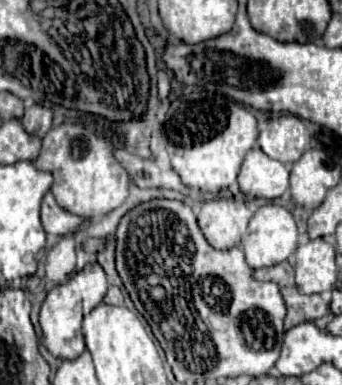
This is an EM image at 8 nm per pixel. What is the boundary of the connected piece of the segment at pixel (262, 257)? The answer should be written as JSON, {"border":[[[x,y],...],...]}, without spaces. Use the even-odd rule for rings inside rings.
{"border":[[[274,203],[258,207],[254,217],[250,219],[248,233],[242,241],[242,245],[244,245],[244,253],[246,253],[246,263],[252,269],[272,267],[276,263],[286,261],[298,247],[298,229],[296,229],[296,221],[294,221],[292,213],[286,207],[274,205]]]}

